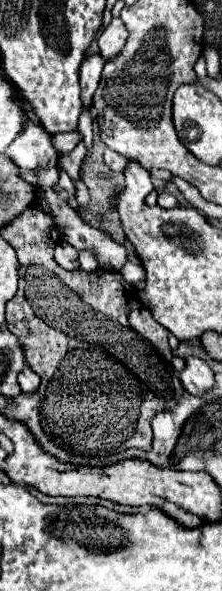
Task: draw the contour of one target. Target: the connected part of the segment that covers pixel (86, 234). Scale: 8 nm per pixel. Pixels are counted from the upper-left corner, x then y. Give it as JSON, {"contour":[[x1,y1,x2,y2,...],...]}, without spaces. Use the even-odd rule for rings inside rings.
{"contour":[[41,188,37,204,41,204,45,210,51,210,55,214,55,222,57,222,57,226,59,226,65,242,69,242,77,251,92,250,95,253,99,267,119,272,123,264,129,260,125,246,113,241,107,232,89,226,71,206,67,206,65,196,61,196,59,192,53,192,51,188]]}

